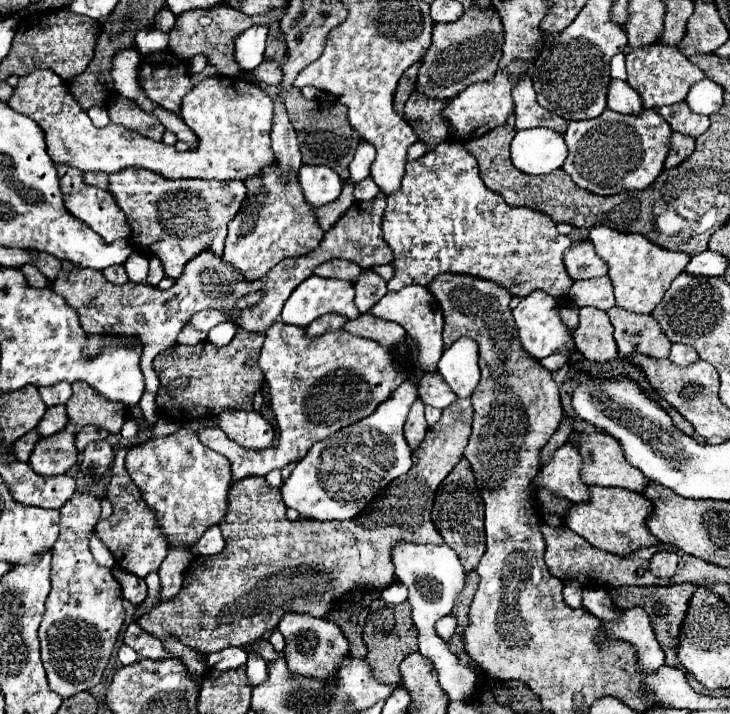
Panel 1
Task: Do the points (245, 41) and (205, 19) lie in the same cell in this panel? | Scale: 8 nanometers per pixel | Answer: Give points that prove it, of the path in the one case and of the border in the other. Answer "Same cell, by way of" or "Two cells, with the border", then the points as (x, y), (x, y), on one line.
Two cells, with the border (241, 71), (241, 68), (236, 66), (235, 63), (234, 38), (240, 32), (245, 32), (256, 24), (270, 25)

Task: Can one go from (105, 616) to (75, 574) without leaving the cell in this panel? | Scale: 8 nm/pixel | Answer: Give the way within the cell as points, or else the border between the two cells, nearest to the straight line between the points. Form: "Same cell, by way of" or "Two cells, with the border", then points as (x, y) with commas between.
Same cell, by way of (90, 594)

